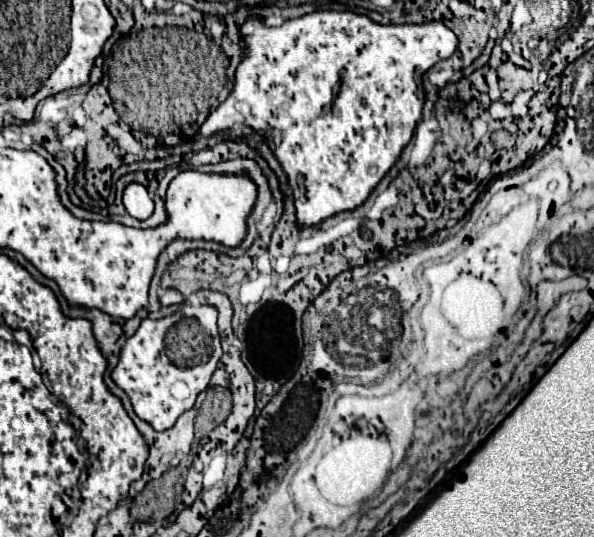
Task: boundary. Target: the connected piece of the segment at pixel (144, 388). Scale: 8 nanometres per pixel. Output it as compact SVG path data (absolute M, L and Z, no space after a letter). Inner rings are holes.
M184 304L176 314L168 318L144 320L130 342L124 344L122 358L110 376L128 394L136 416L148 422L154 430L164 432L172 428L178 416L190 410L196 402L196 396L208 388L210 376L222 356L216 316L218 312L214 306ZM165 350L172 354L172 362L180 362L180 366L192 368L178 368L170 362ZM196 362L204 364L196 366Z

